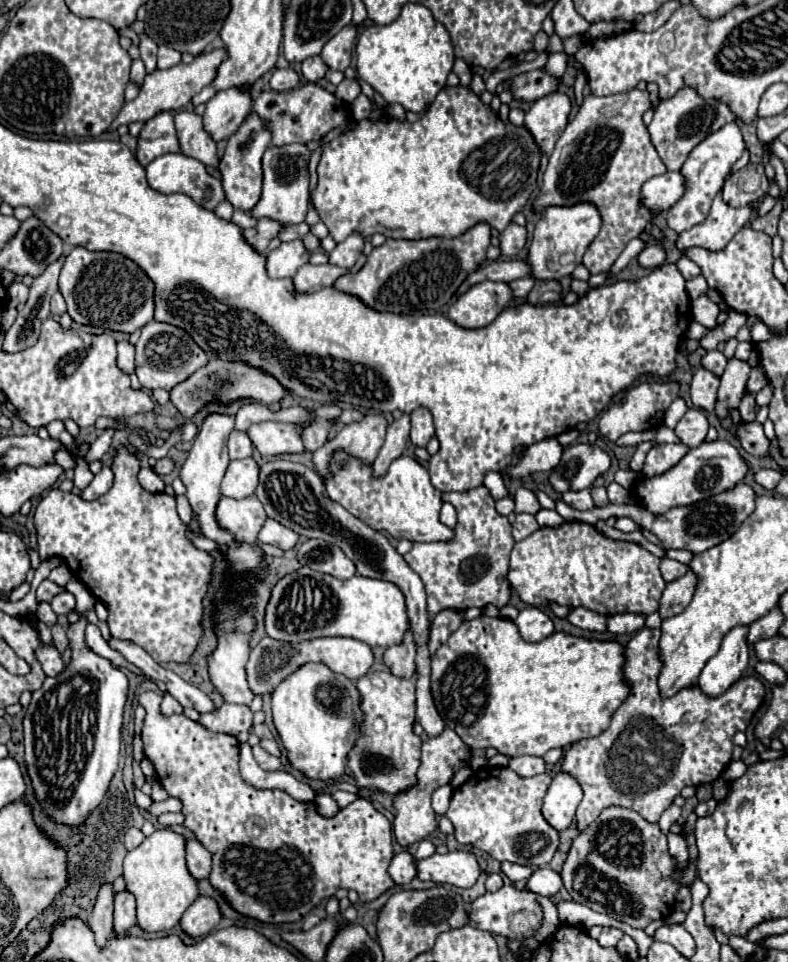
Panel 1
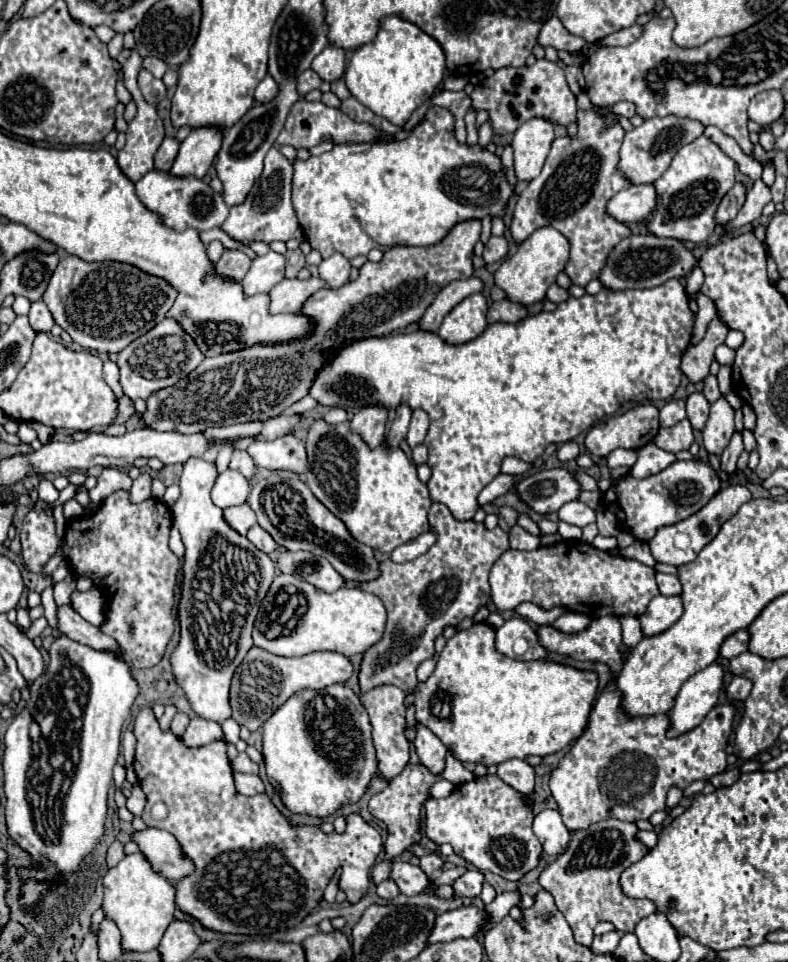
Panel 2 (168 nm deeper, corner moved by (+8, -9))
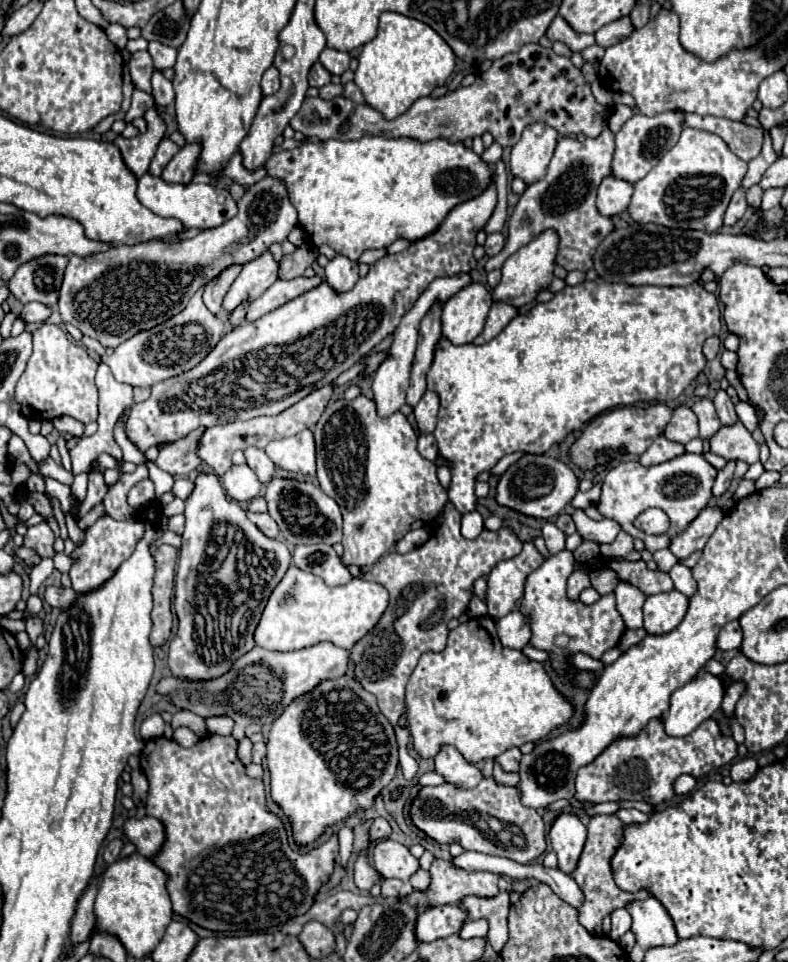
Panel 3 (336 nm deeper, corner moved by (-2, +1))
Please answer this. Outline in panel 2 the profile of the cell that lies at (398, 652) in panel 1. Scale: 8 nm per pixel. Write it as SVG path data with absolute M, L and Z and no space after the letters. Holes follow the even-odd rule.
M443 504L431 506L428 520L430 530L437 535L437 542L423 556L415 558L413 562L403 562L403 564L385 560L385 562L381 562L381 566L379 566L381 572L375 580L369 580L369 582L347 580L345 582L347 588L359 588L363 592L375 594L377 598L381 598L381 602L385 604L385 610L387 610L387 626L385 626L383 638L363 652L363 660L361 660L361 668L359 668L361 694L369 692L377 686L383 686L383 684L393 684L405 692L409 692L409 688L415 688L417 686L417 674L415 674L417 666L423 660L435 656L435 644L433 644L435 638L447 626L457 626L463 618L473 618L475 612L487 604L491 566L499 560L499 556L503 552L509 550L507 532L503 532L501 528L487 530L483 524L475 524L473 520L469 520L469 522L453 520L449 508L445 508ZM437 582L439 582L439 590L427 590L431 584L437 584Z

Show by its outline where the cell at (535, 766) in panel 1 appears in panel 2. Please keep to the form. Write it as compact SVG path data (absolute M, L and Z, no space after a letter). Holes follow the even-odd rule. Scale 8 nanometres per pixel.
M517 758L505 760L497 766L497 776L509 784L511 788L515 788L517 792L523 794L533 794L533 782L535 782L535 772L533 768Z

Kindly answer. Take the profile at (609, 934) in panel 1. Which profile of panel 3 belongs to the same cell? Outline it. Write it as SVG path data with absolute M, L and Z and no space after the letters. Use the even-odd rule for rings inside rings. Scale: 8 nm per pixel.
M615 910L611 914L611 920L613 920L613 926L611 926L611 932L607 934L611 940L619 940L627 930L631 930L631 914L627 910Z

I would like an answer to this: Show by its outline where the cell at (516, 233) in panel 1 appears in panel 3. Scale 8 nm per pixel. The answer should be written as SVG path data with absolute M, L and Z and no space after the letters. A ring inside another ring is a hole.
M493 232L493 234L487 234L487 242L485 242L485 252L487 256L495 256L503 250L505 246L505 236L501 232Z

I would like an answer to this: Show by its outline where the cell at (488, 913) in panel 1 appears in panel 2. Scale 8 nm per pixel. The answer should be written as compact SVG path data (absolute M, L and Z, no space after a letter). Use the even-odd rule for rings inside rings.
M463 906L457 910L443 912L435 918L427 944L449 942L455 938L473 938L483 926L485 918L487 918L487 912L477 906Z

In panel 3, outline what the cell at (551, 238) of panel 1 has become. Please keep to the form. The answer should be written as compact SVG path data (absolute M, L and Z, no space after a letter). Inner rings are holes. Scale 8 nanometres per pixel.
M543 230L537 238L533 238L529 244L519 248L513 256L507 258L503 264L503 278L497 288L493 288L493 300L503 300L507 304L513 304L517 308L533 302L541 290L547 290L551 280L555 278L555 254L559 252L559 234L555 230Z

